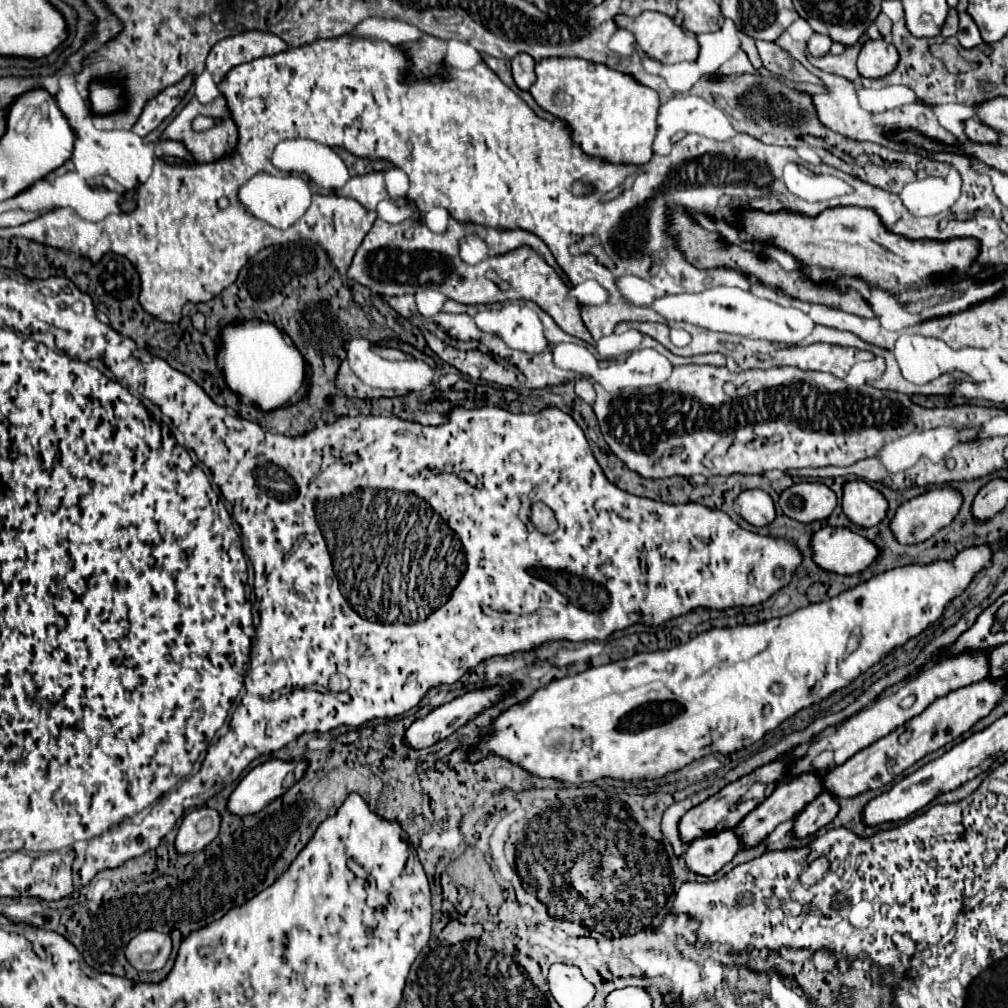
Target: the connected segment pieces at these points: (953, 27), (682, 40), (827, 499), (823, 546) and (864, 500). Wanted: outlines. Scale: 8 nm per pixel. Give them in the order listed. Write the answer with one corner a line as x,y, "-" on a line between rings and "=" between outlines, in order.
951,9
949,15
947,15
947,21
945,21
945,27
943,27
941,35
943,35
943,37
951,37
951,35
955,35
955,33
957,33
957,11
=
645,11
637,17
629,17
629,15
617,15
615,23
619,29
627,29
633,33
637,47
647,53
651,59
661,61
663,65
673,65
673,63
681,63
681,61
695,61
699,55
699,47
695,41
695,35
685,31
683,27
677,27
667,15
657,13
657,11
=
795,483
779,497
779,505
791,519
811,523
827,519
837,507
837,495
823,483
=
821,527
813,539
815,563
831,573
853,575
869,567
881,553
881,547
847,527
=
857,479
843,487
843,513
859,527
879,525
887,515
889,503
875,487

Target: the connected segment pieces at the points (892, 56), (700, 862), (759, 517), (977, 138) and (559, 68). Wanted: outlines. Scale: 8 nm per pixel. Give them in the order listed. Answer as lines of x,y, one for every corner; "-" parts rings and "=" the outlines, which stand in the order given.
869,39
861,47
861,53
857,59
857,69
859,69
861,77
879,79
879,77
893,73
897,63
899,63
899,53
891,43
887,43
885,39
877,39
877,41
=
731,829
721,831
717,835
707,835
705,839
695,839
689,845
689,849
683,855
685,867
695,875
711,877
717,871
721,871
721,867
729,863
737,851
739,843
=
763,489
743,491
737,497
737,503
739,503
741,517
747,523
755,525
755,527
765,527
765,525
773,523
775,517
777,517
775,503
773,503
771,495
767,491
763,491
=
975,119
965,121
965,135
975,143
997,143
997,133
991,127
977,123
=
549,57
535,65
537,81
529,89
537,105
555,115
557,119
565,121
571,131
571,141
581,147
583,153
591,157
599,157
613,165
645,165
651,157
651,145
657,133
657,111
659,111
659,97
653,89
639,85
629,75
621,75
609,67
601,67
597,63
589,63
585,59
569,59
569,57

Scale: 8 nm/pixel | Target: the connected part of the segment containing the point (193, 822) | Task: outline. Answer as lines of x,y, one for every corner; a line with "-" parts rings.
199,807
185,815
177,839
175,849
177,853
199,853
203,851
219,833
219,813
209,807

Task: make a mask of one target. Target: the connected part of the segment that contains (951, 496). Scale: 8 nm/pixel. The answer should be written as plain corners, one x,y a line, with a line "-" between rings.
951,487
929,489
927,493
905,501
905,503
897,509
897,513
895,513
893,521
891,521
891,531
897,535
897,541
901,541
901,543
905,543
905,545
921,543
921,541
933,537
939,529
947,527
947,525
955,519
955,515
959,513
961,503
963,503
961,493
955,491
955,489
951,489

